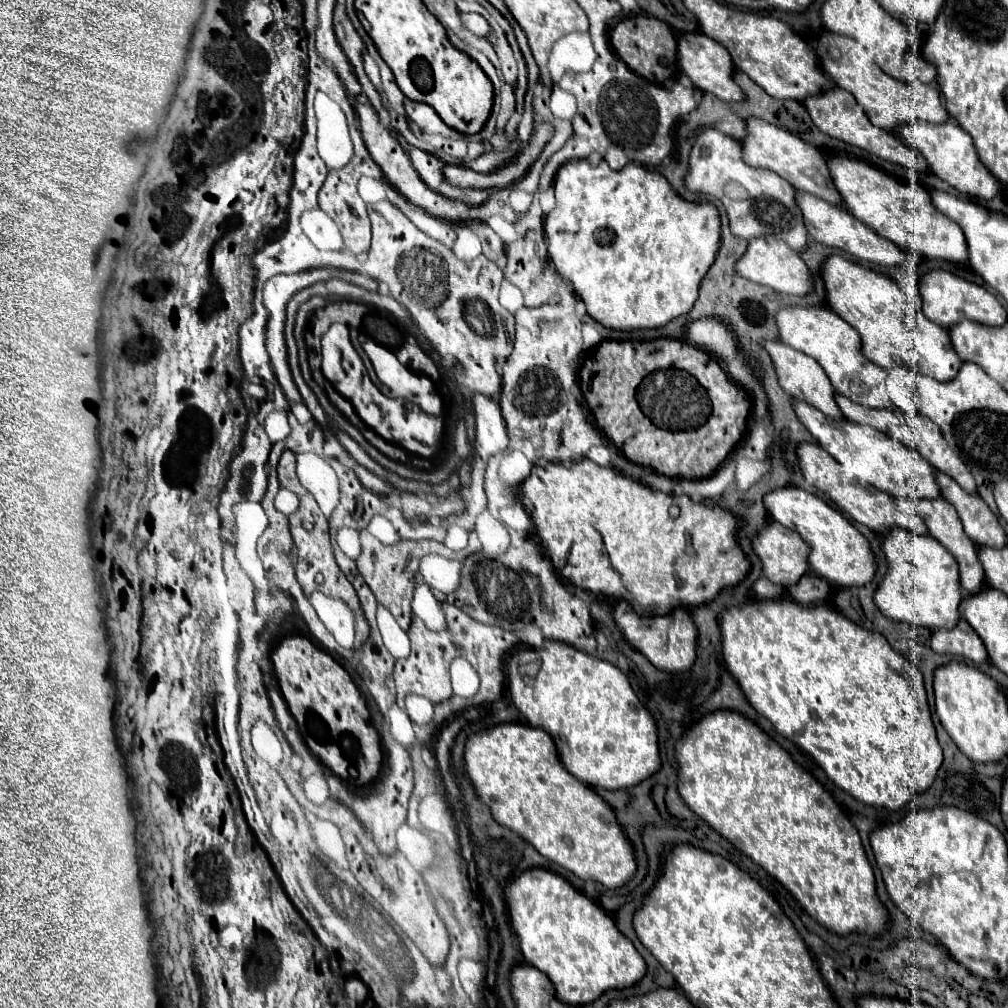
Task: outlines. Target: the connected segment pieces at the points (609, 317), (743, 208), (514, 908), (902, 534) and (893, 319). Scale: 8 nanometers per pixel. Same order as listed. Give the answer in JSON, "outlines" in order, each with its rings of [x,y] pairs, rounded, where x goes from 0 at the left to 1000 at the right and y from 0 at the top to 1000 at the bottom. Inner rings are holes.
{"outlines":[[[[564,160],[561,162],[553,174],[551,174],[551,197],[553,197],[553,205],[541,215],[541,239],[543,239],[543,253],[545,259],[549,261],[551,269],[568,283],[570,293],[580,301],[582,305],[582,313],[592,318],[594,322],[602,324],[602,326],[610,326],[610,328],[632,328],[632,326],[652,326],[662,322],[664,318],[682,313],[691,295],[693,295],[693,285],[695,279],[699,275],[699,271],[703,269],[703,263],[707,261],[707,255],[711,251],[711,243],[713,243],[713,211],[707,203],[697,201],[682,201],[678,199],[664,184],[664,180],[652,172],[652,170],[644,170],[632,162],[622,162],[616,170],[608,170],[604,168],[604,164],[600,160],[596,160],[592,166],[584,164],[582,160]]],[[[699,128],[691,134],[684,152],[684,170],[680,174],[680,186],[689,193],[701,193],[717,199],[721,205],[725,231],[735,237],[747,237],[765,231],[775,235],[789,249],[799,247],[803,241],[795,209],[789,203],[789,188],[771,172],[741,164],[735,158],[733,140],[711,132],[711,128]],[[781,215],[785,219],[781,223],[773,223],[773,219],[779,219]]],[[[529,860],[501,876],[497,886],[519,951],[545,967],[553,991],[561,997],[576,999],[590,993],[598,983],[626,979],[640,967],[638,949],[614,926],[610,914],[559,870]]],[[[886,523],[882,529],[874,529],[874,547],[880,555],[880,568],[866,594],[878,612],[922,624],[941,624],[951,616],[953,588],[949,557],[930,535]]],[[[824,253],[816,261],[816,279],[820,289],[820,303],[842,320],[854,334],[854,350],[864,360],[880,364],[906,364],[916,372],[932,378],[941,378],[949,372],[953,356],[943,344],[939,326],[926,322],[914,311],[914,297],[898,297],[890,283],[876,271],[846,261],[834,253]]]]}

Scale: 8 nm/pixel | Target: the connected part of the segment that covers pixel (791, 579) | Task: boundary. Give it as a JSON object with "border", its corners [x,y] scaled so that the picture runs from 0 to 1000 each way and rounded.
{"border":[[[769,517],[761,519],[757,525],[753,525],[747,533],[745,533],[745,543],[749,547],[749,551],[753,553],[755,561],[757,561],[757,570],[765,576],[765,578],[771,578],[771,580],[787,580],[791,578],[801,566],[803,566],[803,561],[801,561],[801,549],[803,549],[803,543],[801,539],[793,533],[791,527],[787,525],[781,525]]]}

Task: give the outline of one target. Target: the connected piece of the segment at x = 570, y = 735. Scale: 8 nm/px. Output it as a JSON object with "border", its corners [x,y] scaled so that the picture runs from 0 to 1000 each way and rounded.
{"border":[[[541,636],[535,644],[515,644],[505,652],[501,660],[501,682],[521,717],[535,721],[549,731],[555,755],[576,777],[610,785],[632,779],[654,765],[656,755],[650,715],[628,688],[622,672],[610,660],[584,652],[561,638]]]}

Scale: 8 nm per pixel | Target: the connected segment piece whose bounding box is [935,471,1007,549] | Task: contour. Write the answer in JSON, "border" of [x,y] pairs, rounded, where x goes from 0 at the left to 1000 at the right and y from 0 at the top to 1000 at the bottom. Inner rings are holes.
{"border":[[[928,467],[928,477],[934,485],[934,493],[949,505],[955,525],[965,539],[991,545],[999,539],[995,523],[971,491],[957,489],[941,471],[934,467]]]}

